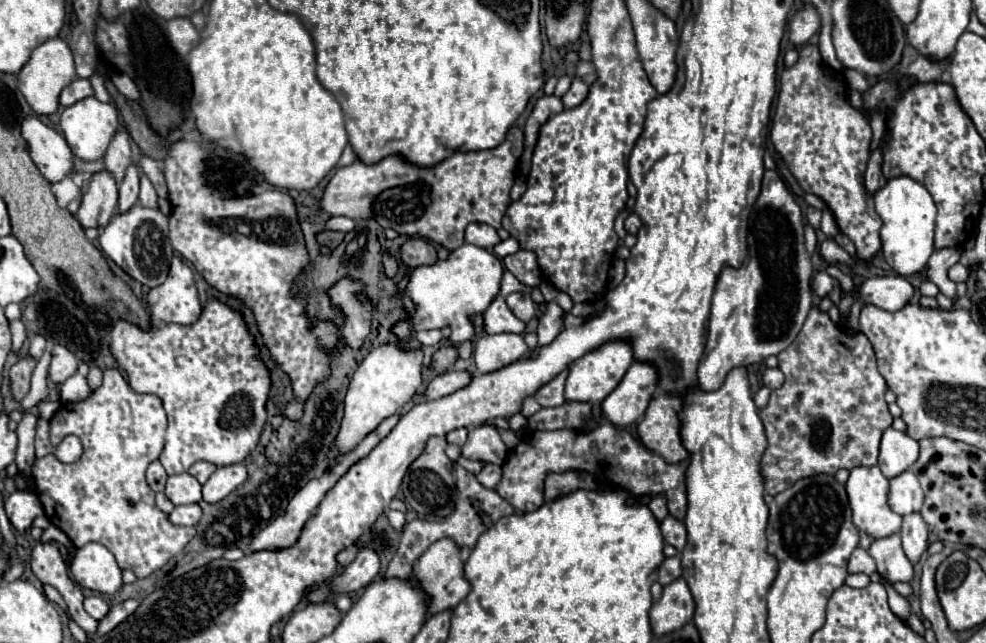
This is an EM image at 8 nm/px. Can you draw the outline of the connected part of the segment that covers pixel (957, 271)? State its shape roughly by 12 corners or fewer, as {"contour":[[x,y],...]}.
{"contour":[[961,263],[949,269],[949,279],[955,283],[965,283],[969,269]]}

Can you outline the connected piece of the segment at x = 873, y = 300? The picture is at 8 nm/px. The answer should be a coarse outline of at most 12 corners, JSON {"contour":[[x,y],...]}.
{"contour":[[901,275],[873,277],[859,285],[847,317],[859,333],[863,303],[885,311],[903,309],[913,285]]}

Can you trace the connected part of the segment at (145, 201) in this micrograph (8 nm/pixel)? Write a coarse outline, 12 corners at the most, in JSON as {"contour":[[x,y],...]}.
{"contour":[[141,177],[139,203],[157,209],[157,193],[151,181]]}

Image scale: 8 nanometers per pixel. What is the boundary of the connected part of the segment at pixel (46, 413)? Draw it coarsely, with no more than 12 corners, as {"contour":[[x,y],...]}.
{"contour":[[41,401],[37,405],[43,419],[51,419],[61,403]]}

